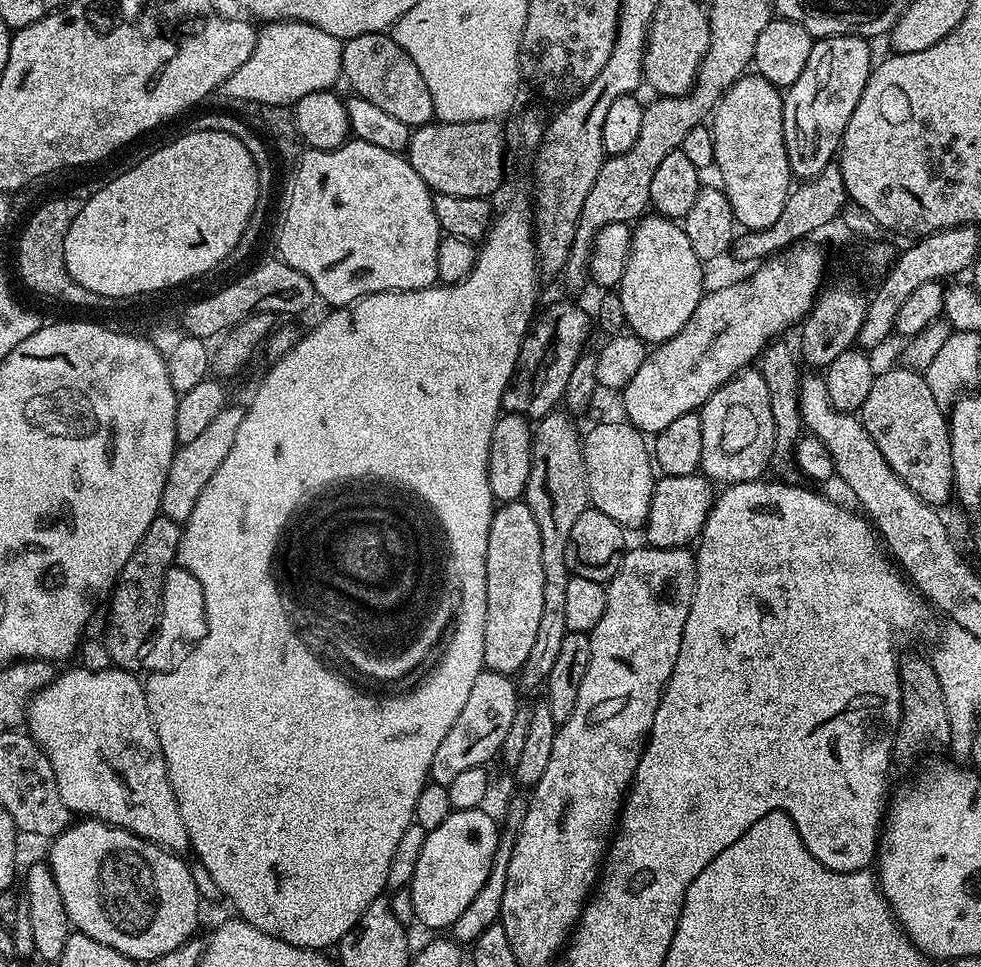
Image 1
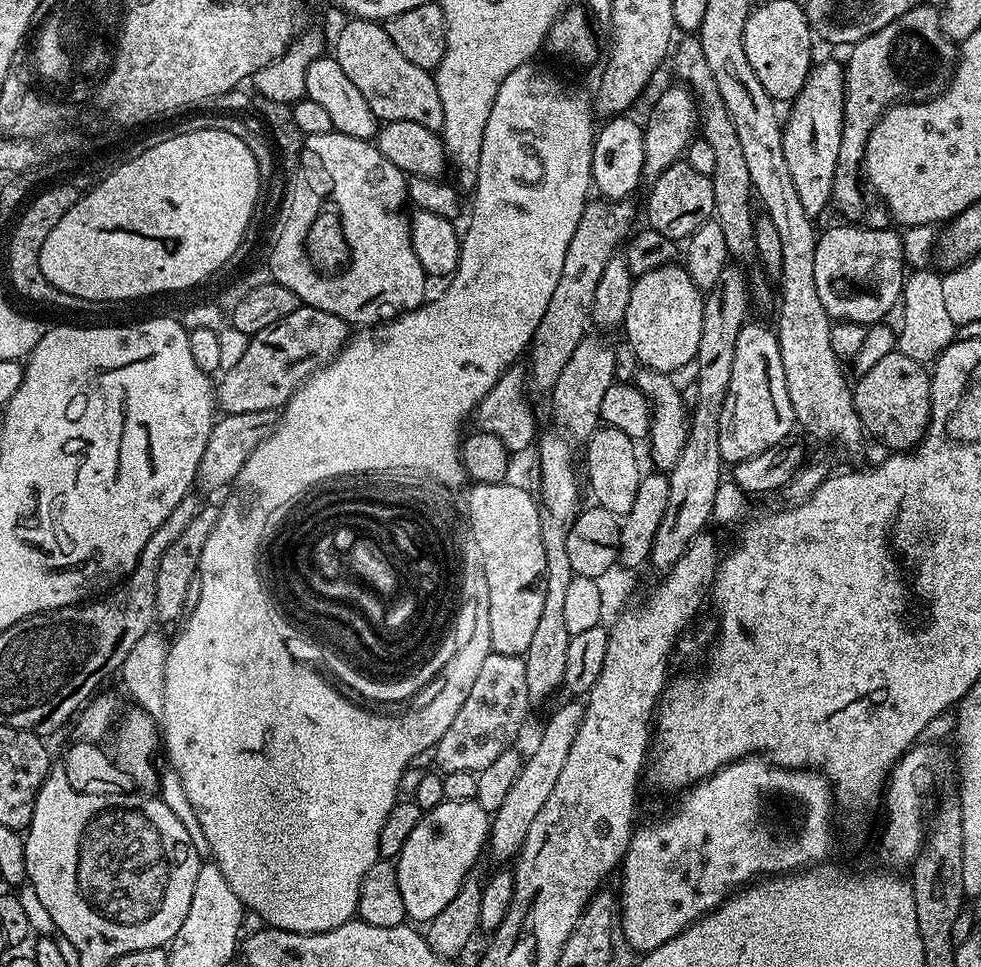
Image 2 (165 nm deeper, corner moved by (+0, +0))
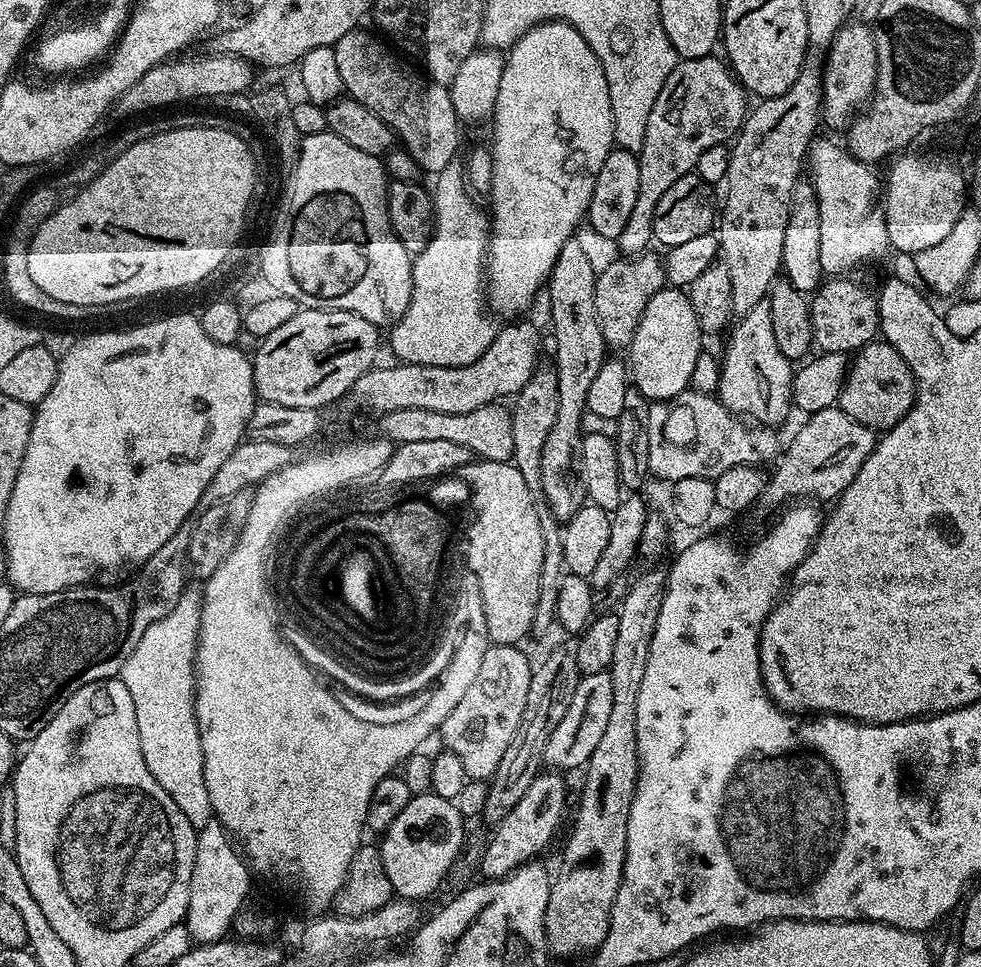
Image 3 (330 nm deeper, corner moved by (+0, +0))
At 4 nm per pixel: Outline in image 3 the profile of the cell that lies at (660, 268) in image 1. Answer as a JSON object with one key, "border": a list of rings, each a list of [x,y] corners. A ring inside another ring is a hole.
{"border":[[[666,286],[662,290],[658,290],[658,294],[654,294],[654,298],[650,298],[650,302],[646,302],[646,310],[642,310],[642,322],[638,322],[638,330],[632,339],[634,347],[630,352],[630,355],[632,355],[632,376],[630,372],[631,383],[636,386],[637,390],[639,390],[649,402],[669,400],[670,398],[677,396],[679,392],[685,391],[691,382],[691,375],[694,371],[694,362],[697,361],[698,356],[702,351],[700,339],[702,339],[702,333],[698,326],[698,318],[694,314],[694,306],[690,306],[690,298],[688,297],[687,291],[671,286]]]}

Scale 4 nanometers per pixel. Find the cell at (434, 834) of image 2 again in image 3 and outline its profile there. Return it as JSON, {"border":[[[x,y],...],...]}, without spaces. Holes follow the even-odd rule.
{"border":[[[430,790],[413,795],[410,802],[406,802],[402,814],[390,822],[390,826],[379,837],[378,847],[382,854],[382,866],[386,866],[386,875],[390,878],[390,886],[393,893],[401,900],[411,900],[413,902],[423,902],[431,892],[436,892],[440,888],[440,883],[448,876],[448,871],[452,868],[452,863],[456,860],[456,855],[460,852],[460,847],[464,844],[464,824],[465,817],[460,812],[453,801],[436,796]]]}

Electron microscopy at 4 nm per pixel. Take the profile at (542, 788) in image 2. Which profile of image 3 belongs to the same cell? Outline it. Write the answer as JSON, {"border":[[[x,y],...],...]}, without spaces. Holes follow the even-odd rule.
{"border":[[[589,672],[581,675],[578,690],[574,690],[574,698],[570,698],[570,707],[567,708],[566,715],[562,717],[562,722],[558,722],[558,726],[554,726],[550,742],[546,742],[544,764],[552,770],[583,769],[606,730],[612,703],[614,703],[614,690],[610,690],[610,678],[607,672]]]}

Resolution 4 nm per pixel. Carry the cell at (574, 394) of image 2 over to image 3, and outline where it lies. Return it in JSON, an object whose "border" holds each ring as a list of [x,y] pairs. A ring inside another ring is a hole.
{"border":[[[649,250],[638,256],[619,258],[620,260],[614,261],[613,264],[599,269],[594,286],[594,310],[598,310],[598,326],[602,328],[602,338],[609,349],[625,348],[628,350],[633,347],[632,339],[638,330],[638,322],[642,322],[642,310],[646,310],[646,302],[650,302],[650,298],[654,298],[658,290],[666,287],[664,261],[659,255],[656,257],[654,253],[655,251]]]}

